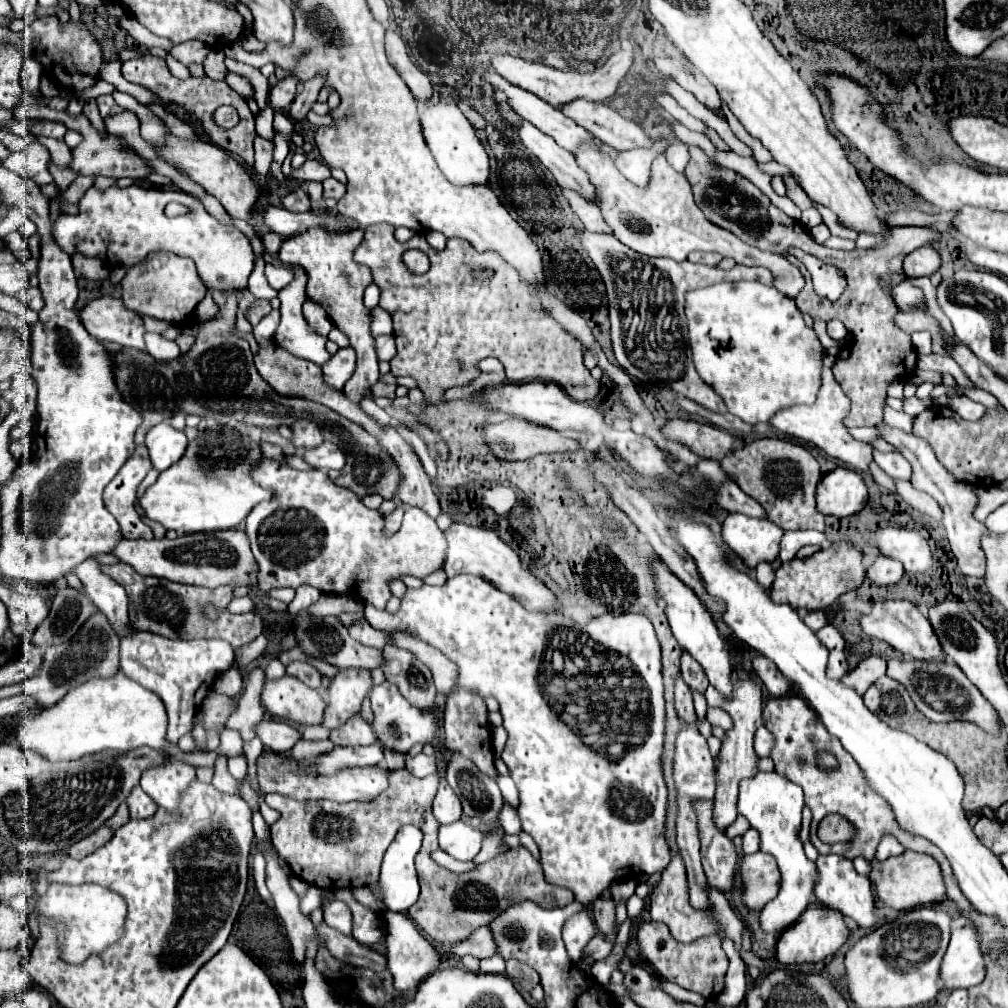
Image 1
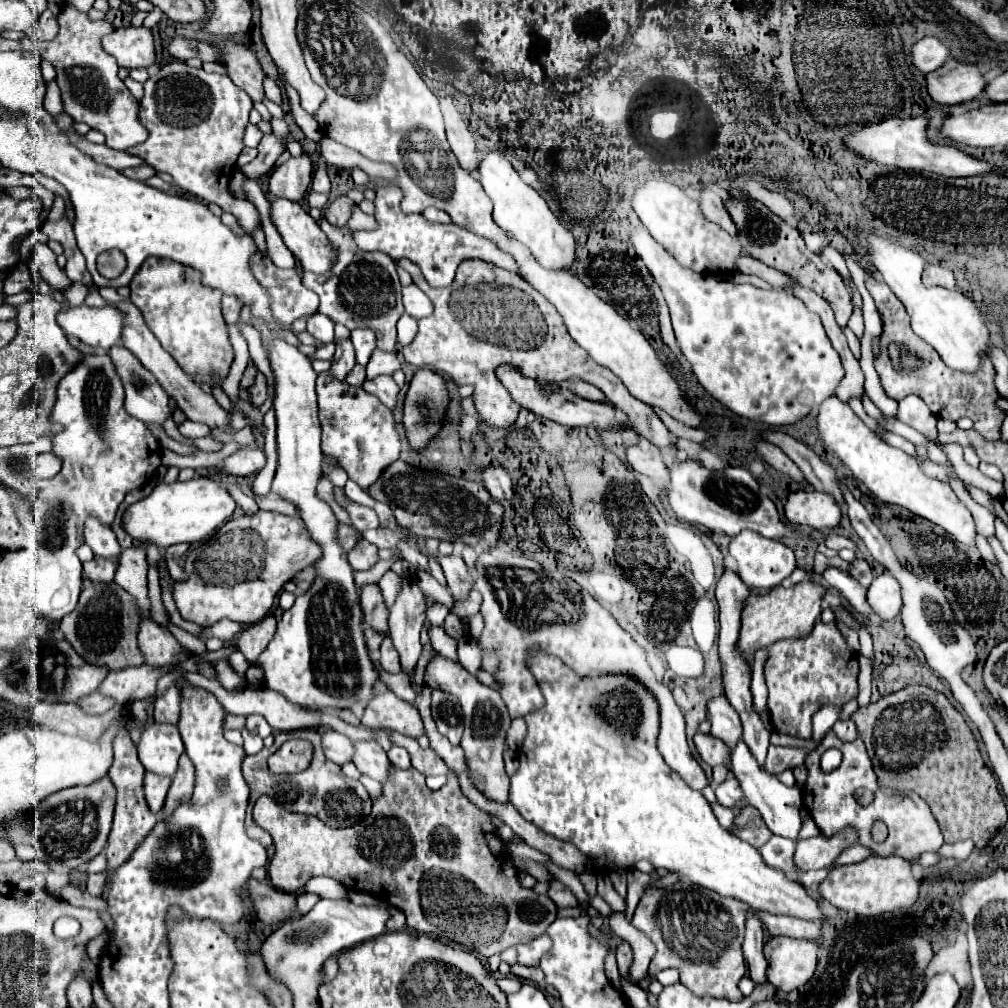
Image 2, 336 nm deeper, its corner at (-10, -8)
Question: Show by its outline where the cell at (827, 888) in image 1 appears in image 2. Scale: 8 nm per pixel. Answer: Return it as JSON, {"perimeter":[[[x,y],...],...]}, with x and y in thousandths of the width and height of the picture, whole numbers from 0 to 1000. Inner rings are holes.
{"perimeter":[[[732,734],[730,740],[724,744],[724,766],[734,776],[734,782],[738,786],[738,790],[742,792],[742,796],[754,804],[764,825],[778,829],[778,831],[784,831],[784,833],[792,833],[792,827],[796,821],[796,812],[794,812],[796,786],[792,782],[778,780],[770,770],[754,764],[754,760],[750,760],[750,754],[746,752],[742,740],[736,734]]]}

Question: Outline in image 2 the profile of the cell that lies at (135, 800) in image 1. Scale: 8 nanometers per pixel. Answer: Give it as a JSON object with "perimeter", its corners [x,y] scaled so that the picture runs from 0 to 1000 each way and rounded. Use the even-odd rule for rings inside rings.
{"perimeter":[[[147,766],[143,768],[143,790],[153,808],[157,808],[163,802],[167,782],[169,782],[167,772],[155,772],[155,768],[147,768]]]}

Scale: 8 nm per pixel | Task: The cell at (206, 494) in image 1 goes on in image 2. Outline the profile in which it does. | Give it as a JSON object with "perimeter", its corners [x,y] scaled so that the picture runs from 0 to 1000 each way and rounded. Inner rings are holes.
{"perimeter":[[[192,472],[187,478],[171,478],[171,480],[157,480],[149,492],[139,498],[133,498],[125,504],[121,514],[121,524],[135,536],[153,538],[159,546],[179,538],[198,538],[204,532],[216,528],[216,524],[230,514],[234,506],[234,498],[228,488],[218,482],[210,474]]]}

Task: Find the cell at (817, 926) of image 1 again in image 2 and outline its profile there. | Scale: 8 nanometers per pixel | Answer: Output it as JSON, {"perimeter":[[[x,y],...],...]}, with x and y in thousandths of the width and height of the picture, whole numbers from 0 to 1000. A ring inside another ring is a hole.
{"perimeter":[[[770,929],[758,938],[762,952],[762,974],[772,984],[786,984],[798,978],[812,958],[812,935],[800,931]]]}

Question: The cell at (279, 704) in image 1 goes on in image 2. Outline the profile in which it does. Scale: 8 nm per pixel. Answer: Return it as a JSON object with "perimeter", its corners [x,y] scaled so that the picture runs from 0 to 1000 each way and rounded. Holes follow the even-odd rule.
{"perimeter":[[[349,736],[349,738],[351,738],[349,756],[353,758],[353,762],[363,770],[367,770],[375,776],[381,776],[381,772],[385,770],[385,764],[387,764],[383,746],[377,744],[377,740],[373,736]]]}

